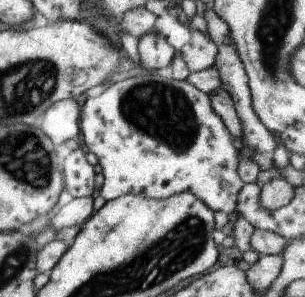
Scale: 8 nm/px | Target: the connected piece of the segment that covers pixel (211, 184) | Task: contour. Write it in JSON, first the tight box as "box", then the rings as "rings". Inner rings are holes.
{"box":[78,66,245,218],"rings":[[[168,66],[155,73],[121,77],[89,92],[78,112],[78,139],[98,160],[103,176],[100,189],[103,200],[110,201],[129,193],[168,199],[189,191],[212,212],[219,210],[230,218],[236,210],[236,196],[245,184],[236,175],[238,152],[233,137],[209,102],[207,94],[185,79],[173,79]]]}

